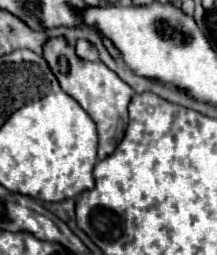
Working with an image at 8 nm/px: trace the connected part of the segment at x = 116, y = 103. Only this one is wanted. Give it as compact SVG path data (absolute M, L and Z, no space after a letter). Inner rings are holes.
M55 38L45 44L45 60L49 62L53 74L57 76L61 88L79 102L79 106L93 118L99 132L99 160L111 156L127 130L127 106L133 98L133 88L125 84L113 70L109 70L103 62L83 62L73 48L63 40Z

